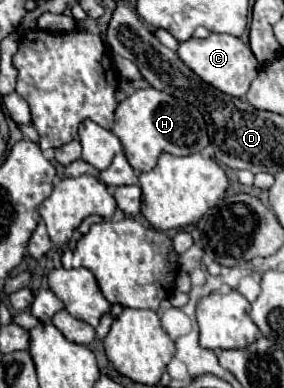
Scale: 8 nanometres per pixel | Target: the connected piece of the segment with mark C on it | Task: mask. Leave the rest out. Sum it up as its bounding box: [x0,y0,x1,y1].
[176,32,260,98]

